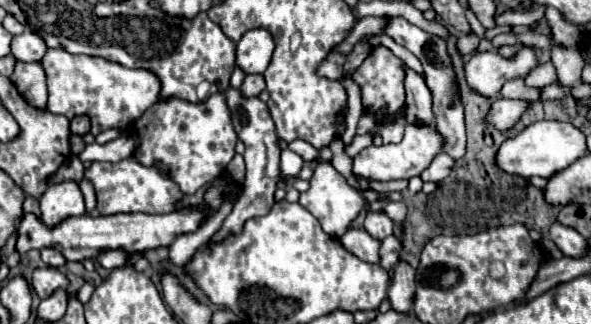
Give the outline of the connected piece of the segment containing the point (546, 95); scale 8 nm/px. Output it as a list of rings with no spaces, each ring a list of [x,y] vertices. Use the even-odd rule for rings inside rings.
[[[547,85],[541,89],[541,95],[539,95],[539,101],[545,101],[545,99],[559,99],[559,97],[565,97],[569,95],[569,89],[567,87],[559,87],[559,85]]]

